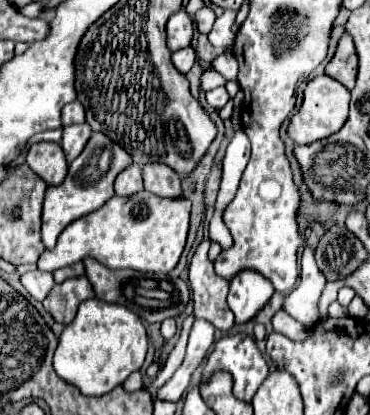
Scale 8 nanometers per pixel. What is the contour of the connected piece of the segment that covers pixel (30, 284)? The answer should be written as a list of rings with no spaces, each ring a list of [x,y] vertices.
[[[27,272],[21,276],[21,284],[25,286],[25,290],[39,302],[43,302],[47,298],[47,294],[51,292],[51,288],[55,286],[53,282],[53,274],[51,272]]]

